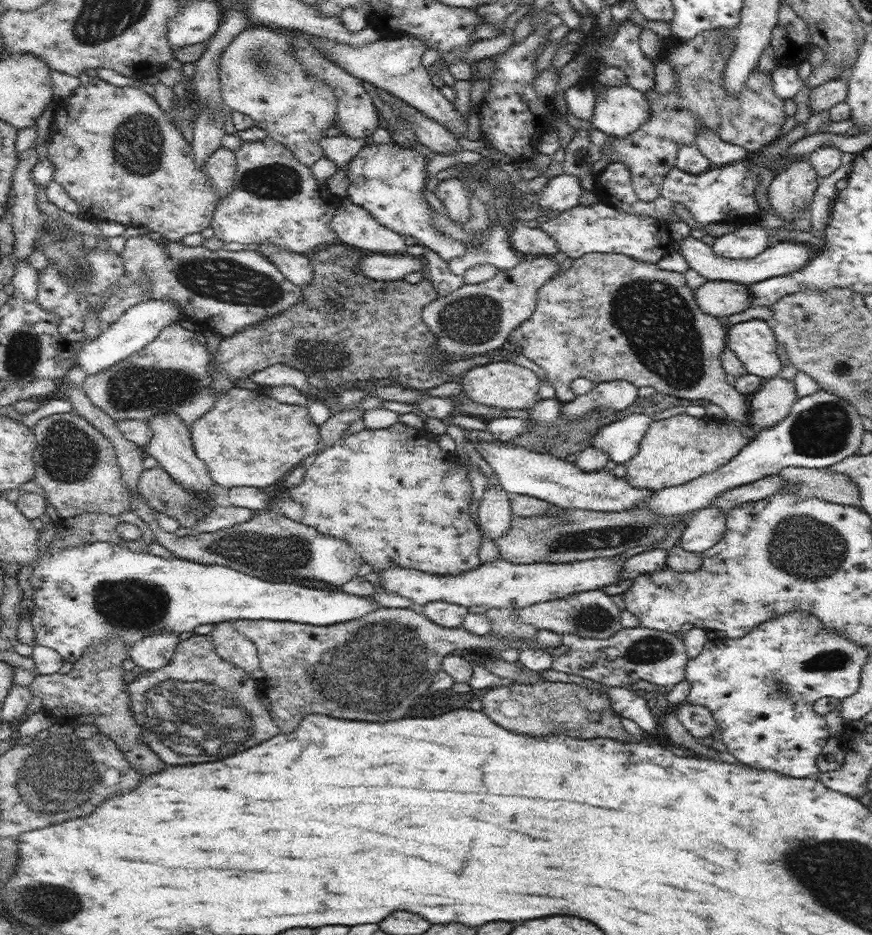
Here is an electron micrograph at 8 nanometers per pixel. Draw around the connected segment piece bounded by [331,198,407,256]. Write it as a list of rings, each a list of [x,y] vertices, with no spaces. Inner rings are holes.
[[[341,198],[331,220],[331,228],[337,236],[337,242],[361,250],[365,254],[399,256],[407,250],[399,234],[375,222],[373,216],[367,214],[367,210],[351,204],[347,198]]]

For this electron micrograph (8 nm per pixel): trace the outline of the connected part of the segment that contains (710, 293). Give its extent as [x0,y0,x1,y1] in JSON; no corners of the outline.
[693,280,749,318]

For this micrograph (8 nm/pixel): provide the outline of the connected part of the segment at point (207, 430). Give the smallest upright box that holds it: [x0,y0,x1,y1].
[189,386,321,488]

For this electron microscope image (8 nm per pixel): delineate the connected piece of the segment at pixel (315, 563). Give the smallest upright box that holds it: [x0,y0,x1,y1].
[67,386,363,586]

